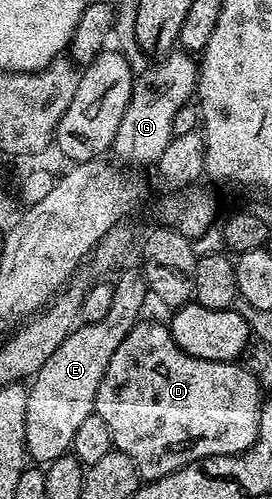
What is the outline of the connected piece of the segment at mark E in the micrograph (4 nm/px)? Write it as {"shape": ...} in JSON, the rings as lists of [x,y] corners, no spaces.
{"shape":[[[139,267],[127,268],[119,273],[121,276],[112,284],[114,303],[102,322],[77,326],[66,342],[62,342],[62,346],[58,346],[58,350],[54,350],[54,354],[42,362],[27,385],[24,450],[31,459],[33,456],[37,460],[33,460],[37,465],[47,466],[71,449],[78,426],[82,426],[82,422],[95,413],[96,391],[102,382],[102,374],[106,374],[106,366],[110,366],[110,358],[114,358],[114,350],[122,346],[122,338],[126,338],[126,334],[130,334],[132,327],[142,319],[140,311],[144,303],[150,300],[148,283]]]}

